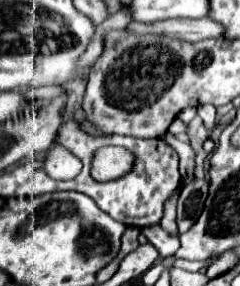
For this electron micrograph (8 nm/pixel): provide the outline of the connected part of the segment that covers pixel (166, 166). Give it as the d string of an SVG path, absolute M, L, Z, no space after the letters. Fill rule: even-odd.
M109 136L109 140L113 140L113 144L105 144L105 146L123 146L135 156L135 164L133 164L133 170L129 174L117 180L103 182L103 184L93 180L89 174L89 180L85 180L85 184L81 184L81 188L77 188L77 180L81 180L81 176L85 176L85 168L81 170L81 174L77 178L67 180L67 182L53 180L45 172L43 174L37 172L33 176L33 194L25 194L25 196L37 196L37 194L59 192L59 190L75 190L75 192L81 192L81 194L87 194L89 198L93 198L95 204L103 212L107 212L111 218L119 220L125 226L145 228L145 226L159 224L163 218L165 202L181 186L177 152L159 138L143 140L143 138L133 138L133 136Z

